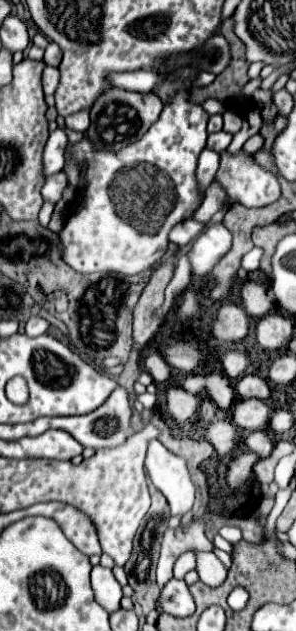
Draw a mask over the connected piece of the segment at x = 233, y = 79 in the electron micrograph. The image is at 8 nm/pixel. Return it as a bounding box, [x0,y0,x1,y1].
[189,17,253,115]

